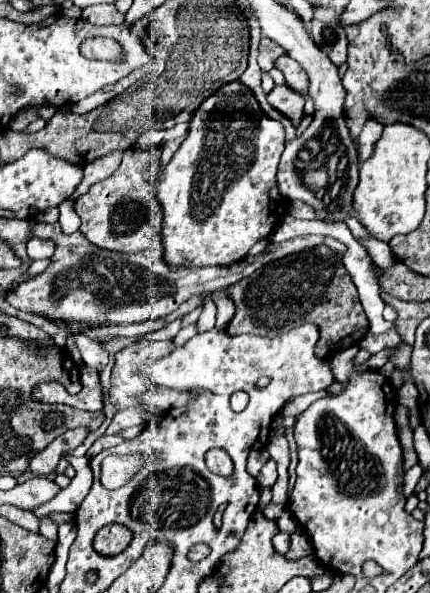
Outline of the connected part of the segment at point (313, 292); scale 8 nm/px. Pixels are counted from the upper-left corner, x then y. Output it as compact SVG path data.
M327 245L265 265L233 287L227 287L227 295L235 303L235 315L227 325L229 335L253 333L277 337L281 331L289 331L301 323L315 323L319 328L315 355L321 359L359 345L369 331L369 319L361 307L357 287L343 267L341 255L333 253Z

